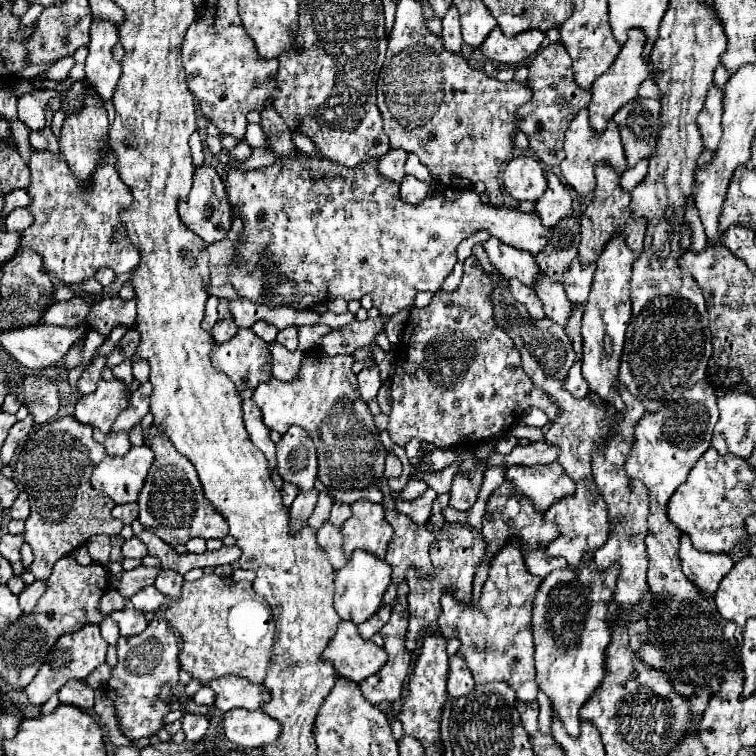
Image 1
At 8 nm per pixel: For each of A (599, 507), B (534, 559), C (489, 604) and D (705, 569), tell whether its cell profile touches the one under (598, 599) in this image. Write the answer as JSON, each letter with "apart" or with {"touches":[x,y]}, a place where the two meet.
{"A":{"touches":[580,563]},"B":{"touches":[555,569]},"C":{"touches":[532,635]},"D":"apart"}

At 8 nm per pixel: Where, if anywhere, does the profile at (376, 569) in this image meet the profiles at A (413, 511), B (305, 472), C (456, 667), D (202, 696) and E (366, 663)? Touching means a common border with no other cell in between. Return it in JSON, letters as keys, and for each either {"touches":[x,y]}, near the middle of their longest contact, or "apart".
{"A":"apart","B":"apart","C":"apart","D":"apart","E":{"touches":[349,621]}}

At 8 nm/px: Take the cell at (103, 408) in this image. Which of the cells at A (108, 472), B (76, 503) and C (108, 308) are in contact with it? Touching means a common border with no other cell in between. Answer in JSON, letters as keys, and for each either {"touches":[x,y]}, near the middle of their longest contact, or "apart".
{"A":"apart","B":{"touches":[81,422]},"C":"apart"}

